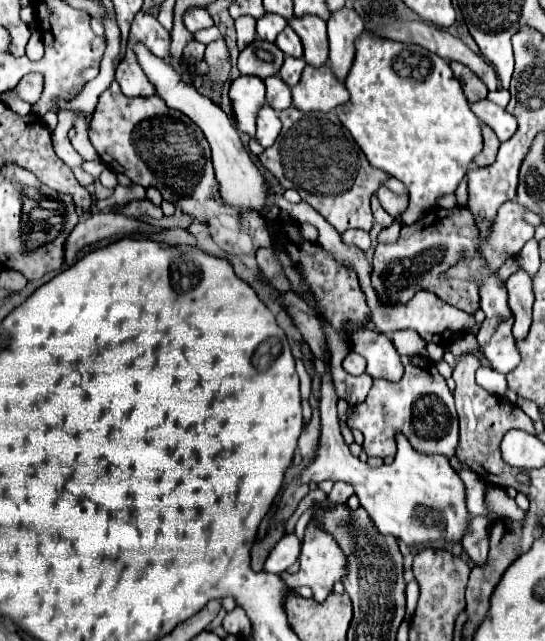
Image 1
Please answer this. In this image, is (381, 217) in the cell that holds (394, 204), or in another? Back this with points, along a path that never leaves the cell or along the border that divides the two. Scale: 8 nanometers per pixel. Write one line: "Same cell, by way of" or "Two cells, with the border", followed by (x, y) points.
Two cells, with the border (374, 195), (376, 196), (376, 199), (379, 201), (380, 207), (383, 208), (383, 210), (386, 210), (395, 219)

